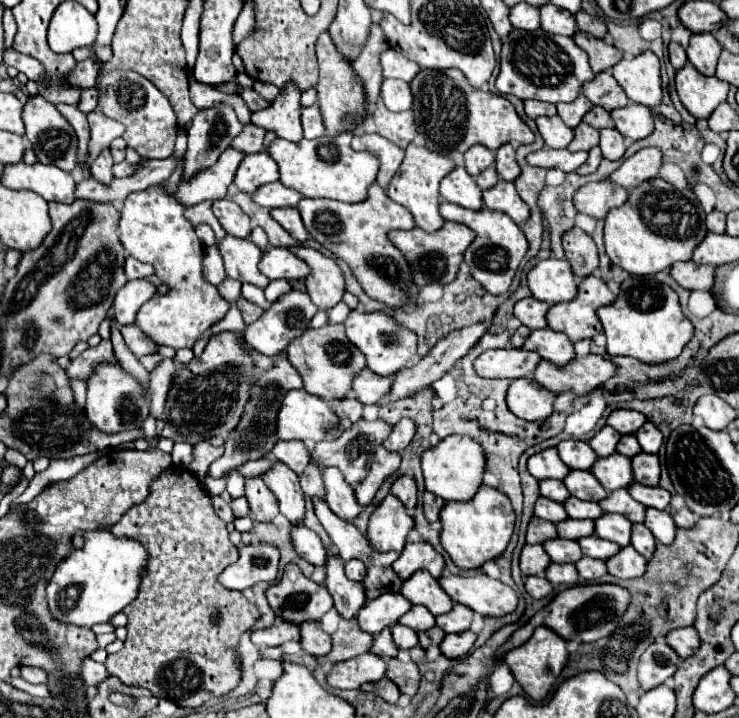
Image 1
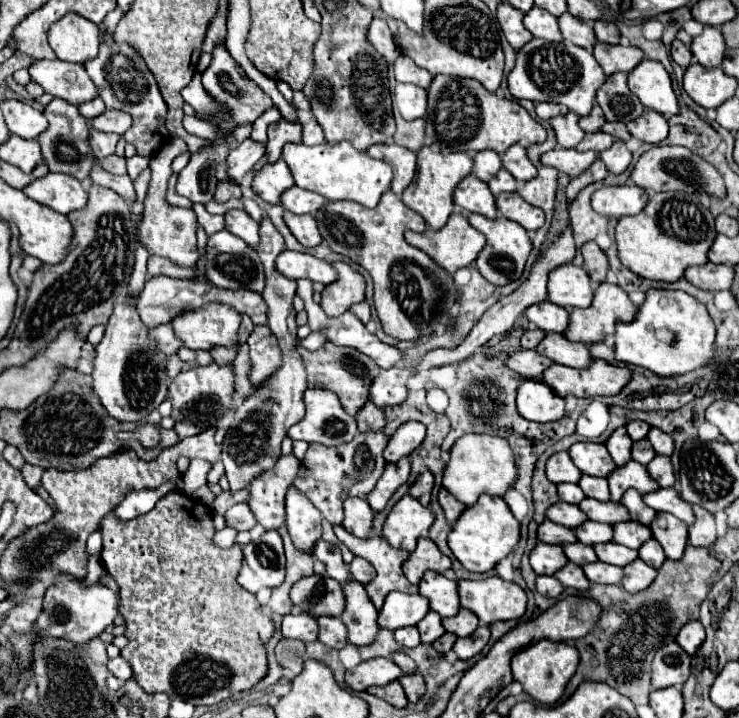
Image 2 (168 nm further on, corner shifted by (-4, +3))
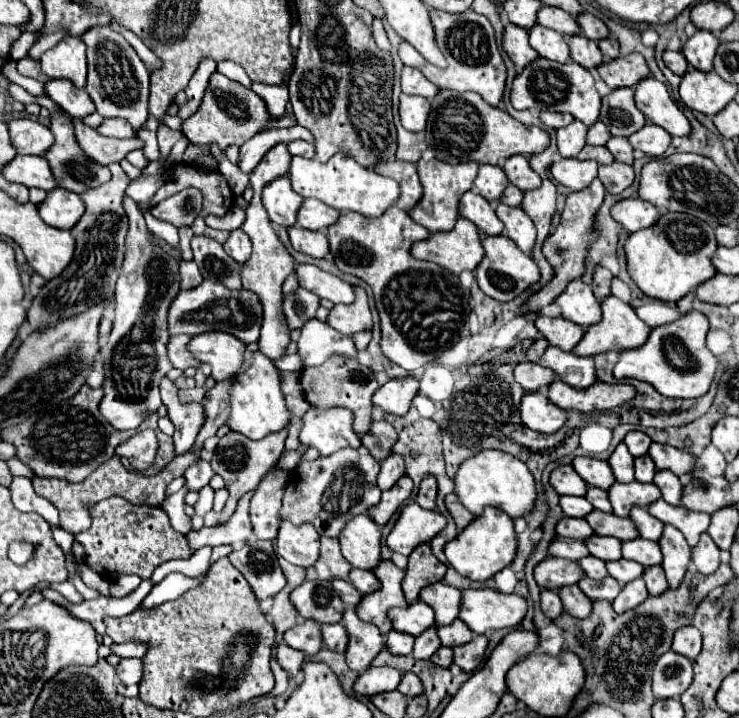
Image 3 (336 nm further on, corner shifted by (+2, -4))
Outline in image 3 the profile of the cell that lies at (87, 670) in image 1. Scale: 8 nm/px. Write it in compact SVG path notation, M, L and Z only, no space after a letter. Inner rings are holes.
M122 659L116 667L116 675L120 677L120 681L124 685L134 685L140 683L140 675L142 675L142 667L140 667L140 659Z

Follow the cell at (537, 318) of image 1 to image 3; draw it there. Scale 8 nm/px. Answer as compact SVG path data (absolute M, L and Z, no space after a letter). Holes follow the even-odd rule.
M538 315L534 321L536 329L546 337L546 341L554 347L560 347L564 351L572 351L572 347L582 339L584 327L566 321L562 317L544 317Z

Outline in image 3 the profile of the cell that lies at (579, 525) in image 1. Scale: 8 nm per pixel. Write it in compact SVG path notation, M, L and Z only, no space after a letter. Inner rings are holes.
M592 535L586 541L588 551L602 559L602 561L612 561L612 559L620 559L620 541L616 537L600 537L600 535Z

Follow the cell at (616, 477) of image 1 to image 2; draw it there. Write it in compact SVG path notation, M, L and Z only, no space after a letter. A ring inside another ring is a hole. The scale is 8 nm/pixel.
M630 460L622 468L616 468L608 476L608 482L610 482L610 494L612 494L614 502L620 502L620 498L624 496L624 492L628 488L636 488L640 494L654 492L660 488L658 482L654 482L654 478L648 474L648 470L634 460Z

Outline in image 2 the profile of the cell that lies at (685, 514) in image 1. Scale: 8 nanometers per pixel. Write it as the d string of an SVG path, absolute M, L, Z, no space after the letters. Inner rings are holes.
M694 506L694 514L696 522L690 526L690 544L696 548L708 548L710 544L714 544L714 540L718 540L714 516L698 506Z

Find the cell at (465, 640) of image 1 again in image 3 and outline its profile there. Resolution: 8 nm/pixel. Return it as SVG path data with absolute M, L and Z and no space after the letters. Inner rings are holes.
M476 635L470 643L454 649L454 663L462 671L476 671L484 661L486 645L488 645L488 637L486 635Z

